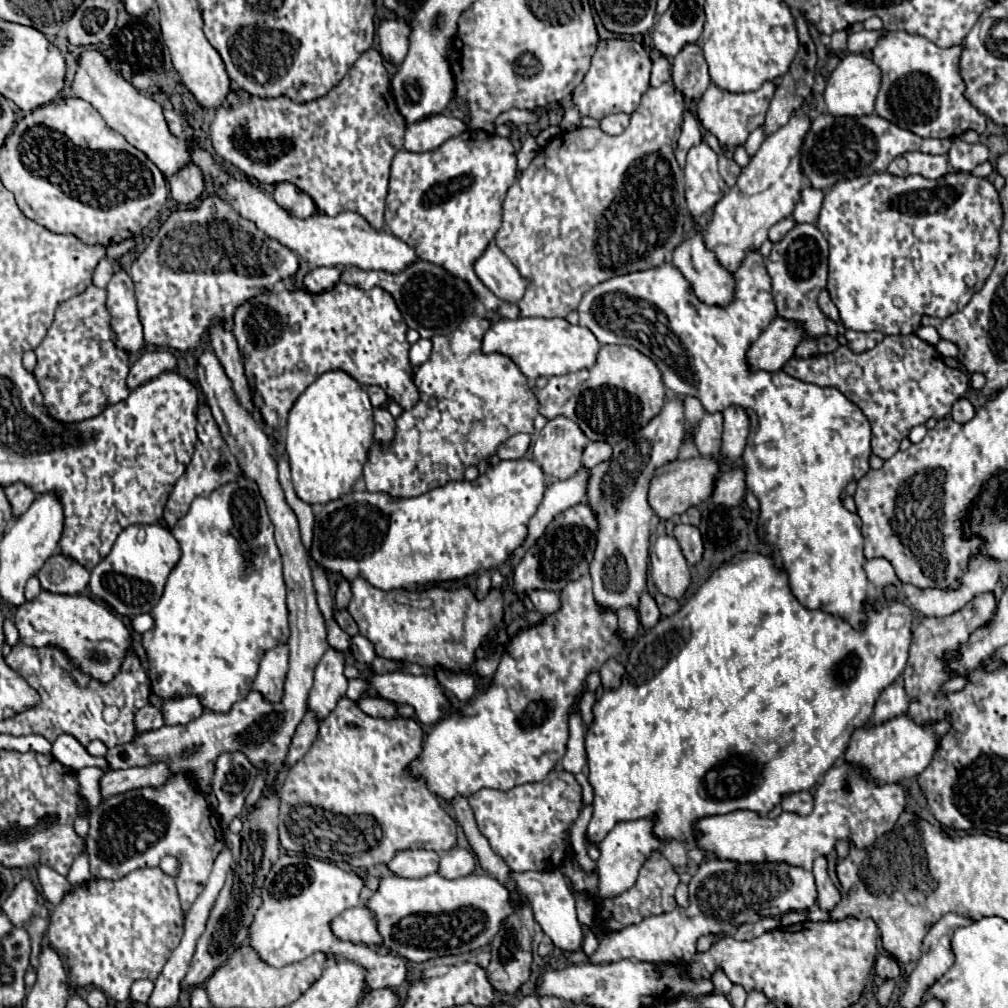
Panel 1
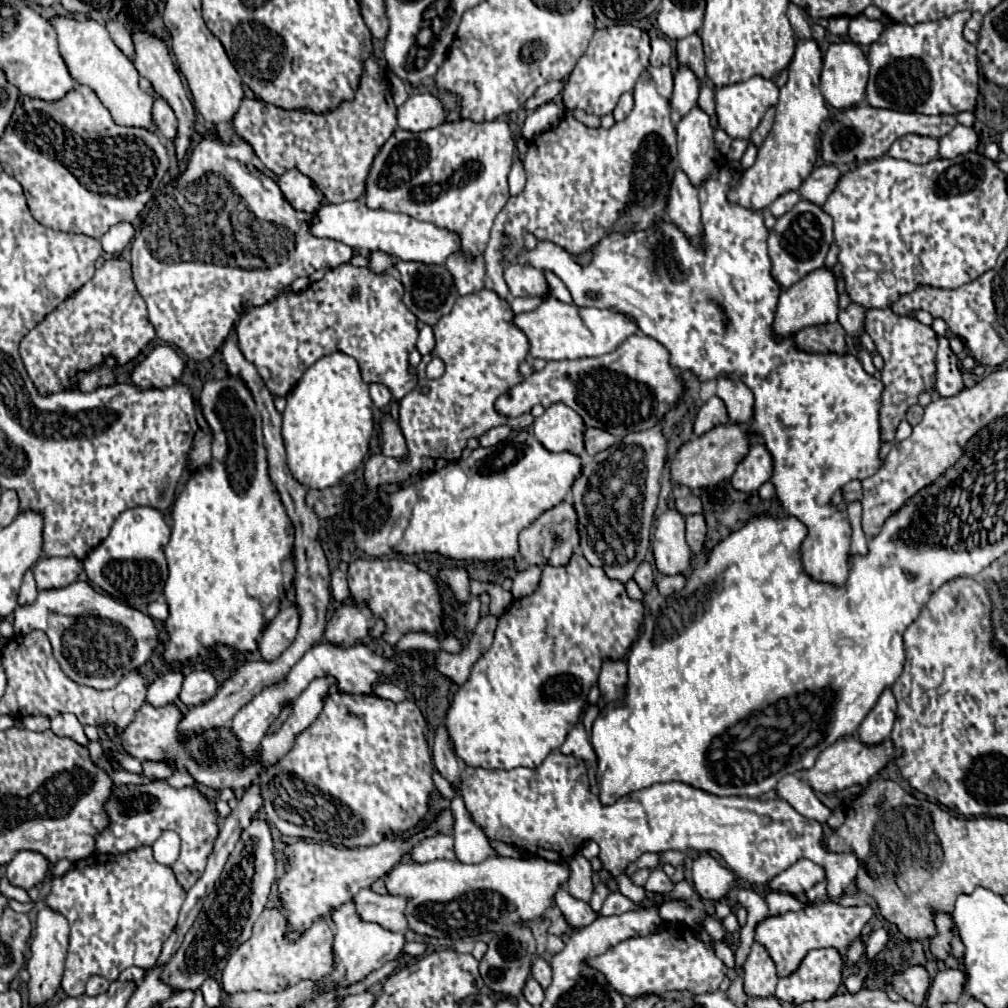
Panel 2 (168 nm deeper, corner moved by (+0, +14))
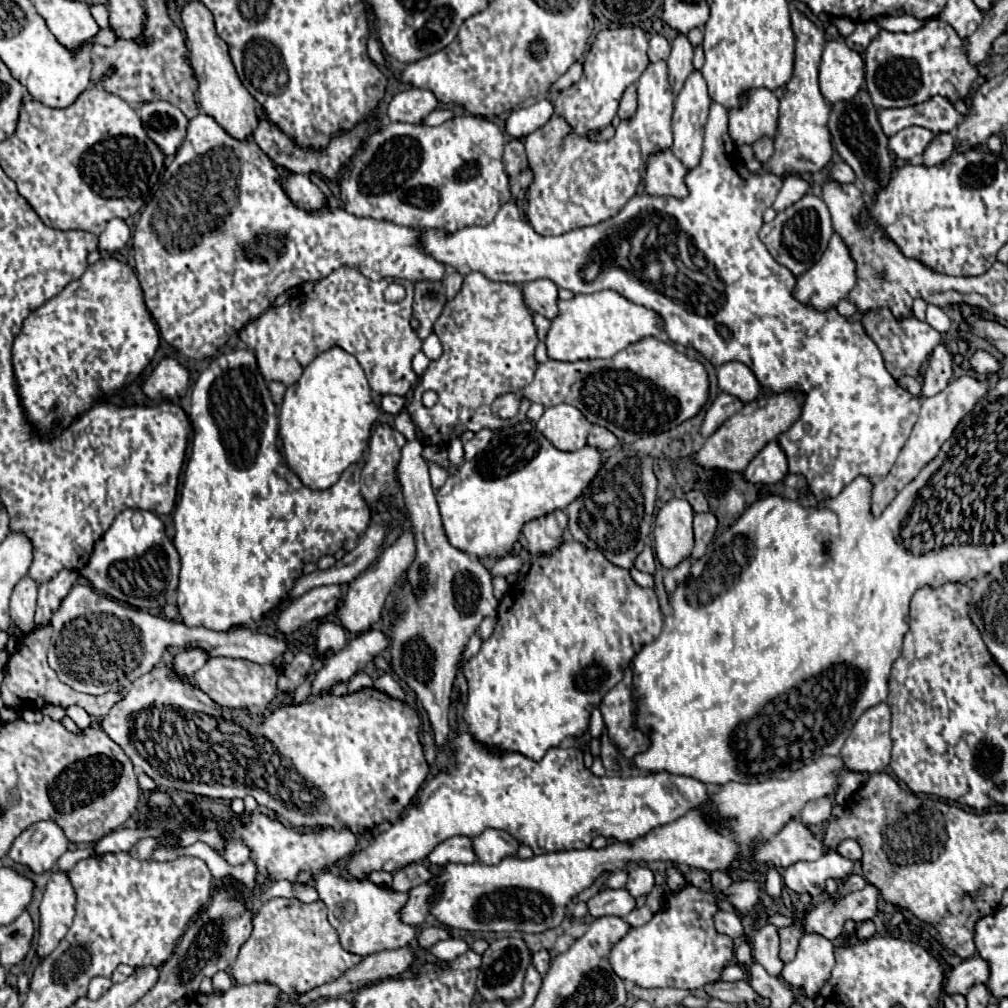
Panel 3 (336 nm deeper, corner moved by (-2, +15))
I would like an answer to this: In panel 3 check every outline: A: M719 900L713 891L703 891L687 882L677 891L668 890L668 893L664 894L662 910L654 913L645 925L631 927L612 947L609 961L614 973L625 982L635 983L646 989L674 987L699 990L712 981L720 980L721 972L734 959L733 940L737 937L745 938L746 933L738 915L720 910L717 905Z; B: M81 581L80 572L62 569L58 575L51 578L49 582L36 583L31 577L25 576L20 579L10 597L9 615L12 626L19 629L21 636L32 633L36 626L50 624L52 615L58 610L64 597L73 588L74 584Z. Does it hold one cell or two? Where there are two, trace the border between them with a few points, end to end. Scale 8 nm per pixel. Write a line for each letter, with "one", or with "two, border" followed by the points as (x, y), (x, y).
A: two, border (720, 910), (713, 917), (713, 924), (720, 932), (727, 934), (733, 939)
B: two, border (38, 584), (33, 616), (36, 625)

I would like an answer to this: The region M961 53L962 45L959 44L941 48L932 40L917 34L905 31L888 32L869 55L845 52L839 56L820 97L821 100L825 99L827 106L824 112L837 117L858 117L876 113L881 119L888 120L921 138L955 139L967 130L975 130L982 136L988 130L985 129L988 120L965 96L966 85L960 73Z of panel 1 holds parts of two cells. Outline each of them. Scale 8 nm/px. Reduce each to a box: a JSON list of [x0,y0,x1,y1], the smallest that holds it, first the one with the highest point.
[[869,31,986,138],[820,52,881,116]]

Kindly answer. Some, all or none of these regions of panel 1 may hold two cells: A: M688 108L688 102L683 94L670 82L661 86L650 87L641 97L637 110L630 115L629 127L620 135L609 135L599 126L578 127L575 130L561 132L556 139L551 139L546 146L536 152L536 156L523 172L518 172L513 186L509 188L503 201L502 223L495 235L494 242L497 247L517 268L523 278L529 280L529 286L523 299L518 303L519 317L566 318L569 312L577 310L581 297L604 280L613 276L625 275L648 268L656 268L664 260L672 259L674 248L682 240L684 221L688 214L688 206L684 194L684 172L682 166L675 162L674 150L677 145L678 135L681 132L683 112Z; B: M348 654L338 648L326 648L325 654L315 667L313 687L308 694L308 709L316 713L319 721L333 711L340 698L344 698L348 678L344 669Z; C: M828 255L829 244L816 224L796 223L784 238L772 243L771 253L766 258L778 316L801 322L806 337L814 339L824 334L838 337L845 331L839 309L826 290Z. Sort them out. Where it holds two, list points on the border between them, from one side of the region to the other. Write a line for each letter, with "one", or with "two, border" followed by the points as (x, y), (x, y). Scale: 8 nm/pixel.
A: one
B: one
C: two, border (825, 288), (817, 295), (817, 305), (828, 317), (836, 323), (841, 323)

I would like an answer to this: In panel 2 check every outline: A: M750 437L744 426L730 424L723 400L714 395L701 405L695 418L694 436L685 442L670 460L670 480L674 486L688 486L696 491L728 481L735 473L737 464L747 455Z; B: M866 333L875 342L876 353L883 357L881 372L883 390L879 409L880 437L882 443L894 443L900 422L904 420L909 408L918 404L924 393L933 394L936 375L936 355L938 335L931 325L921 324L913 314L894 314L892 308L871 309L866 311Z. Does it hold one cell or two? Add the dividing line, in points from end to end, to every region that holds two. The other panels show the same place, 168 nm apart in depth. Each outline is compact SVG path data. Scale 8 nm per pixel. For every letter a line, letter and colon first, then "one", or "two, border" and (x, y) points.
A: two, border (729, 424), (717, 425), (700, 435), (694, 436)
B: one

